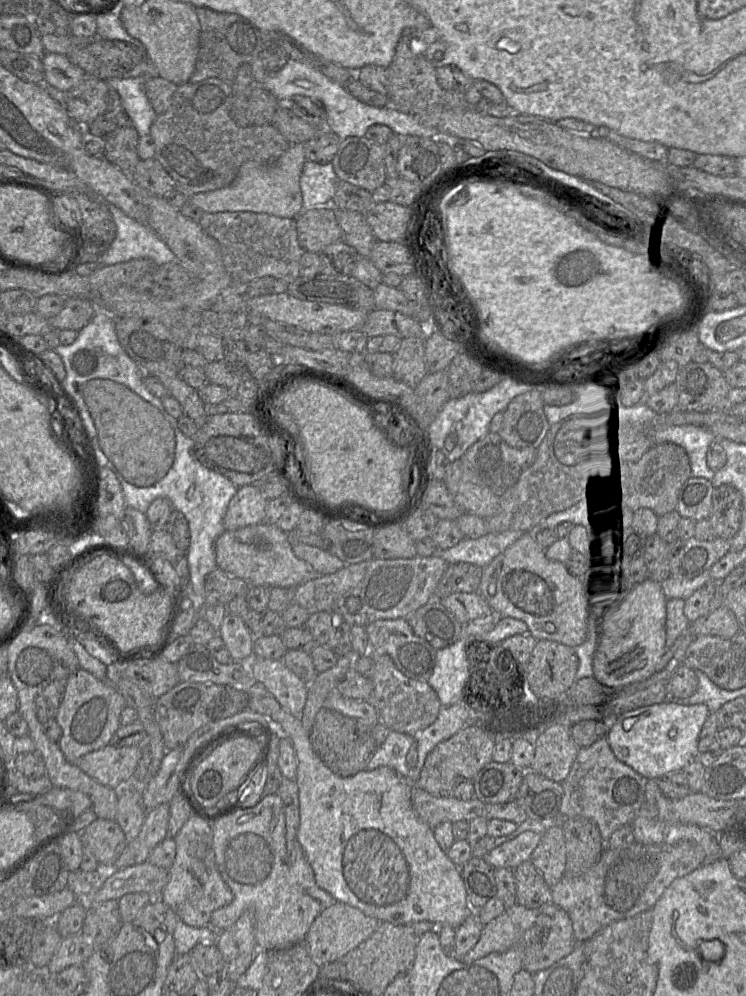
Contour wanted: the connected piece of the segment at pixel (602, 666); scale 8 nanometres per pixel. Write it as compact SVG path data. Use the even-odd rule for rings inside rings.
M647 578L641 583L631 584L626 594L611 604L602 637L593 656L593 677L599 683L613 689L623 689L647 680L657 670L657 666L666 652L667 601L660 583Z

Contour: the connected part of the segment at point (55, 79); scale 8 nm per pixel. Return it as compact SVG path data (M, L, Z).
M46 53L42 63L45 83L63 92L78 86L87 77L84 70L72 64L66 55Z

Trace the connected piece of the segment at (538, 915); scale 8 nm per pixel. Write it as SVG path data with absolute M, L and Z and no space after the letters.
M548 903L537 908L526 908L522 905L515 904L507 907L505 911L483 926L480 937L476 945L468 951L462 958L457 958L464 963L471 963L479 958L487 956L490 953L502 953L512 947L523 948L523 969L535 974L538 971L546 969L569 955L575 948L577 941L572 927L569 915L559 906Z

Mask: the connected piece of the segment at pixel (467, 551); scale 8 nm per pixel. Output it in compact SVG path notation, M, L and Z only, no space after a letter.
M508 530L487 533L477 539L464 537L457 545L446 550L439 550L438 554L447 564L466 562L484 568L524 533L518 530Z

